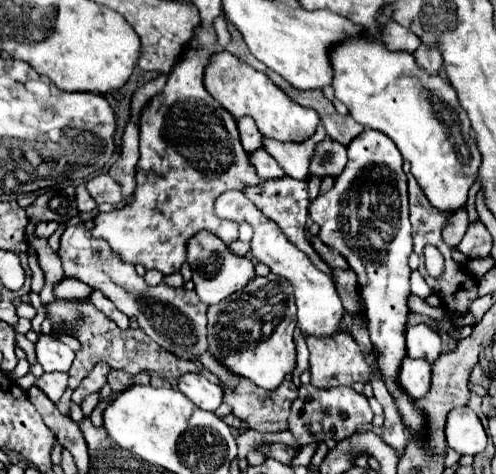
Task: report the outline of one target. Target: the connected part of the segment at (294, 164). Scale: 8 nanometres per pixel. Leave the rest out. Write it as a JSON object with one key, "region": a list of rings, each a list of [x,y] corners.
{"region":[[[316,131],[311,138],[301,143],[281,142],[264,137],[263,148],[275,158],[287,176],[307,181],[309,167],[302,166],[298,170],[298,163],[310,163],[315,146],[325,137],[325,131]]]}

